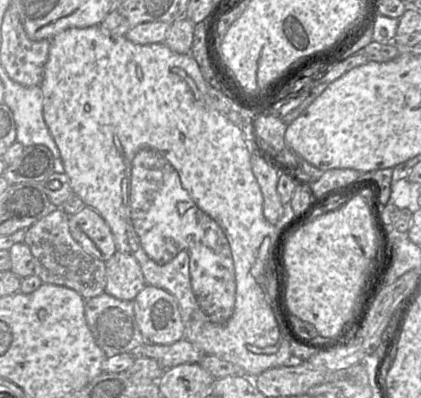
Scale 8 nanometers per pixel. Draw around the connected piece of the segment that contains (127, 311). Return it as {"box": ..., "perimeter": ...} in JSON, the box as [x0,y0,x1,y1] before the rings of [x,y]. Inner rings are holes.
{"box":[85,292,145,357],"perimeter":[[[103,292],[85,300],[85,318],[96,344],[106,357],[135,352],[145,343],[135,320],[134,302],[132,300],[119,300]]]}

